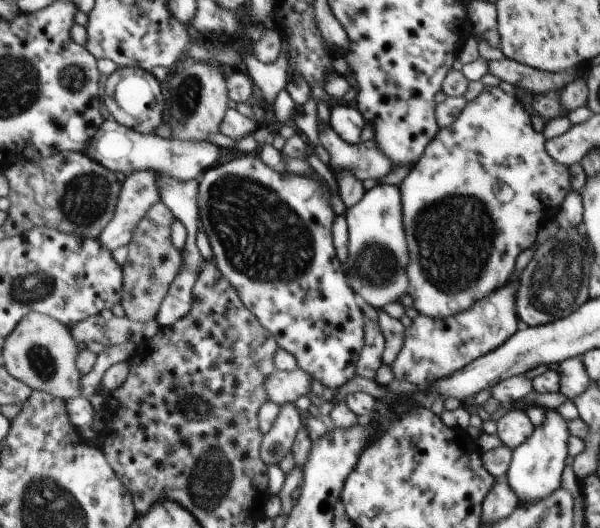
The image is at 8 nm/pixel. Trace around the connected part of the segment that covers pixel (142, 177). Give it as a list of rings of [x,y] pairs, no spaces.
[[[152,170],[133,173],[125,181],[116,214],[97,237],[97,244],[113,252],[122,246],[128,246],[139,221],[159,201],[161,199],[156,187],[156,173]]]

